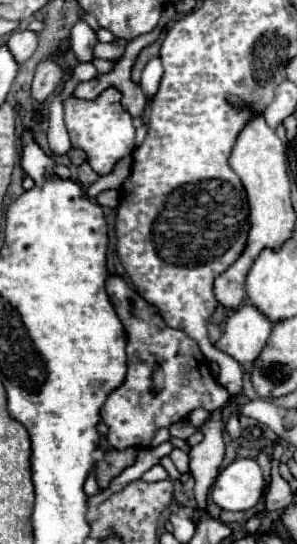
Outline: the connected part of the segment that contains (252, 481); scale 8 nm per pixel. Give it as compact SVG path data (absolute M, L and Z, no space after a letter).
M238 458L216 478L210 496L216 506L228 512L246 512L262 500L264 476L256 460Z

